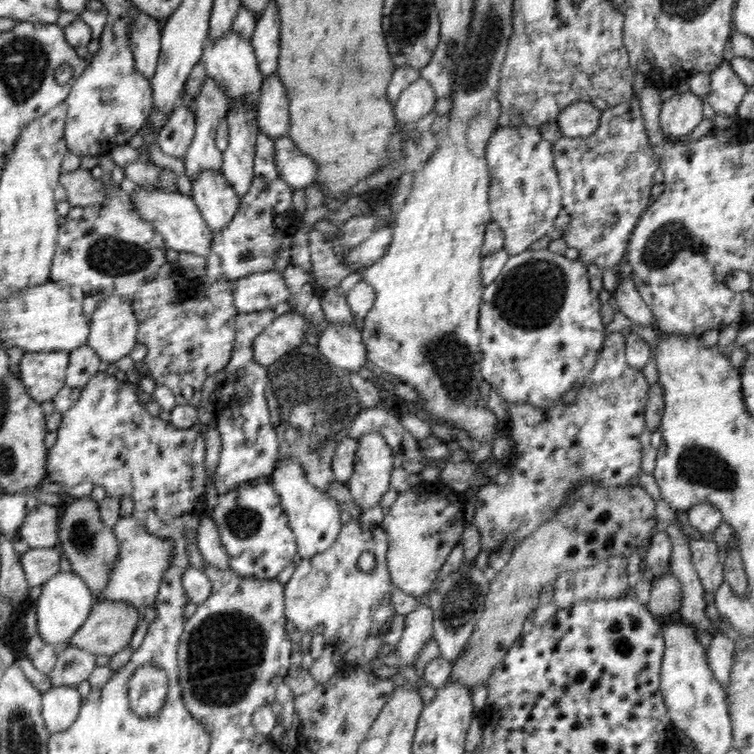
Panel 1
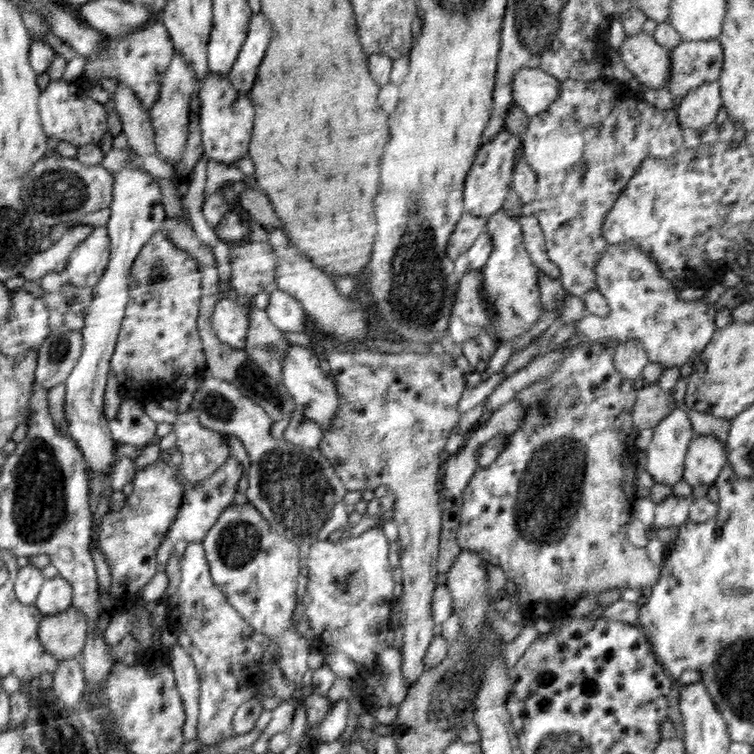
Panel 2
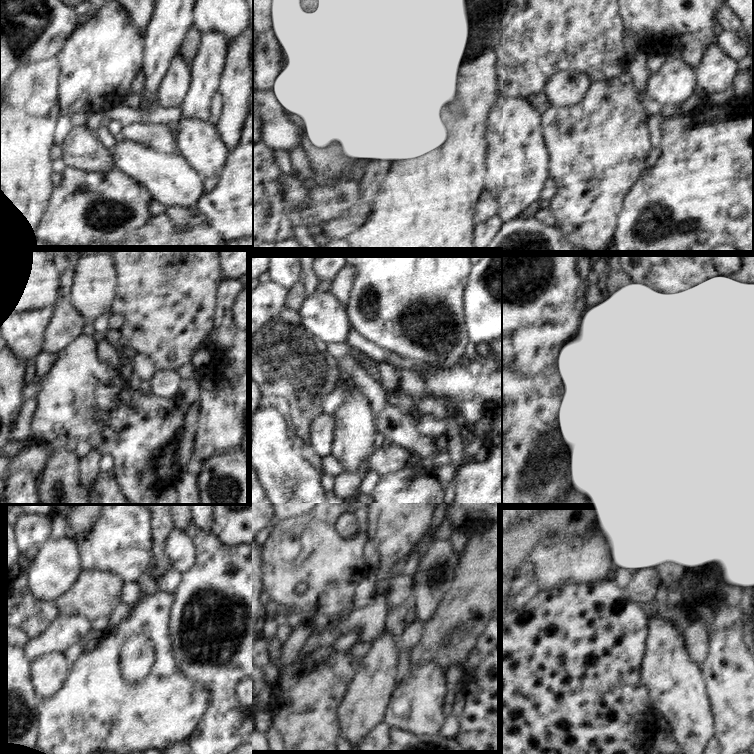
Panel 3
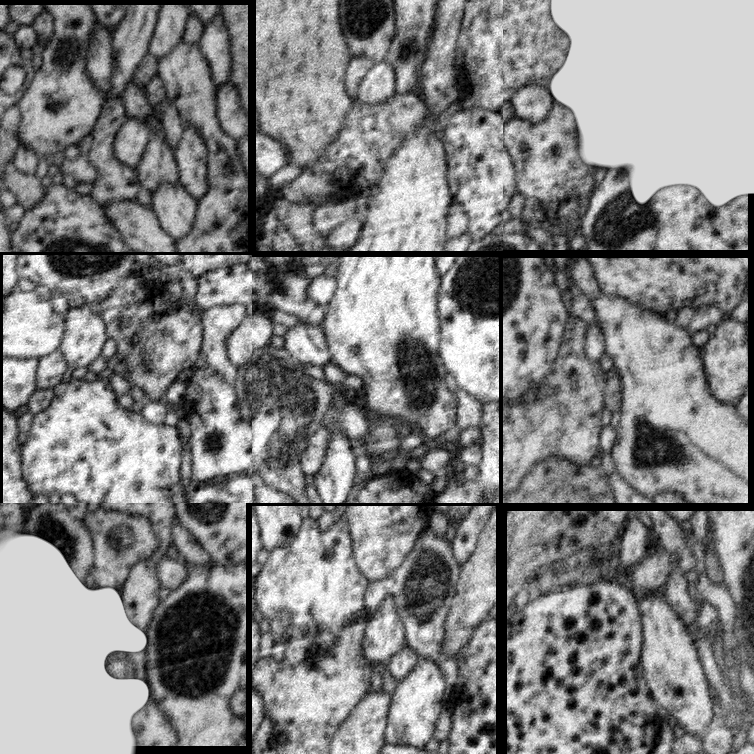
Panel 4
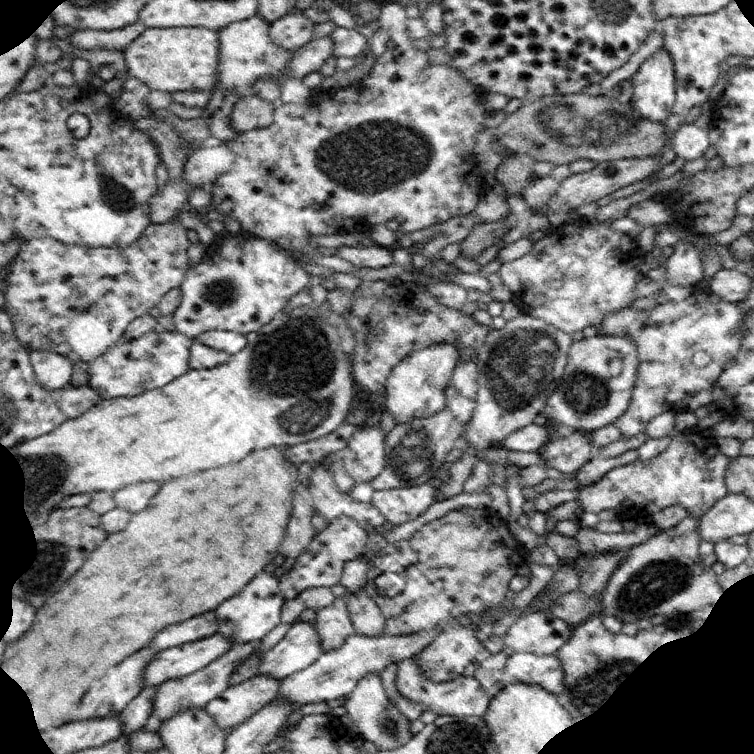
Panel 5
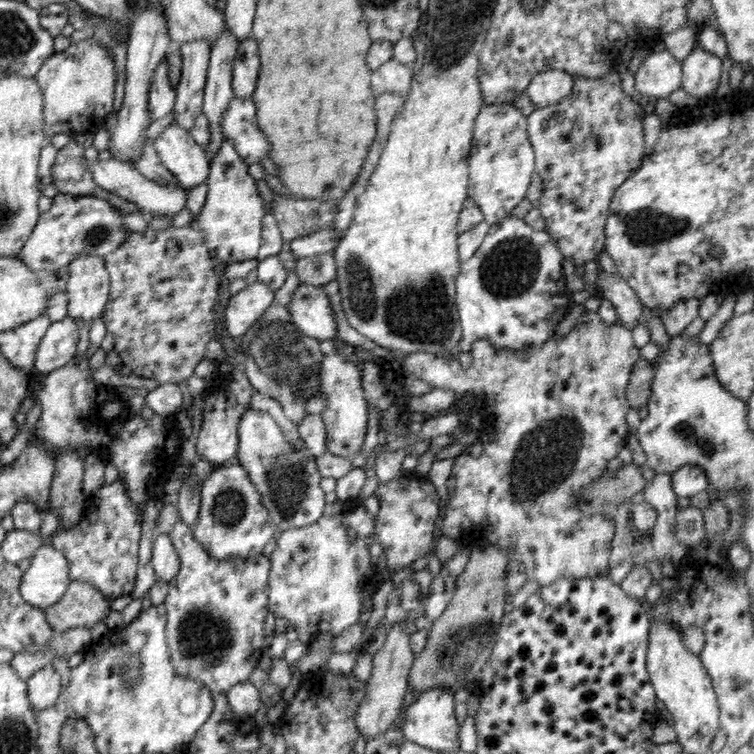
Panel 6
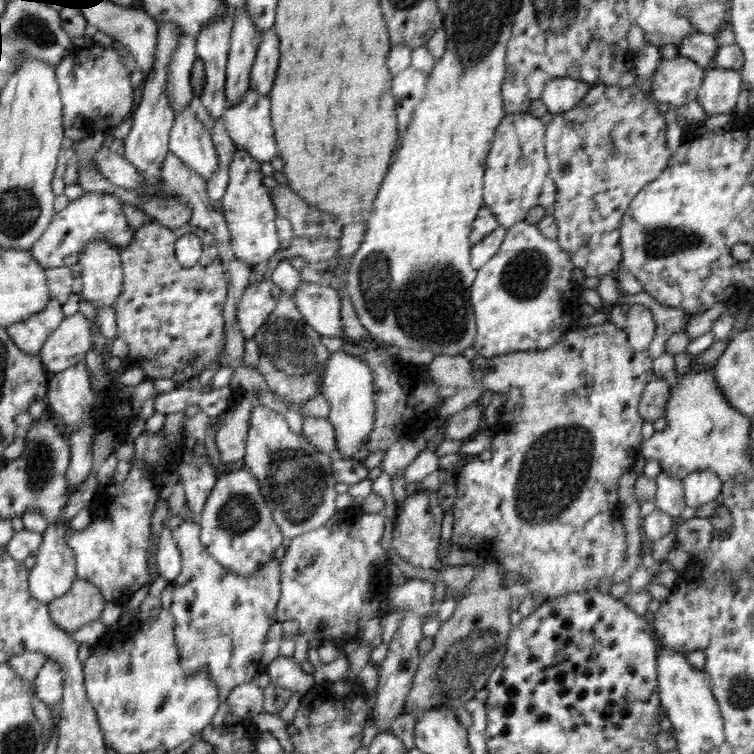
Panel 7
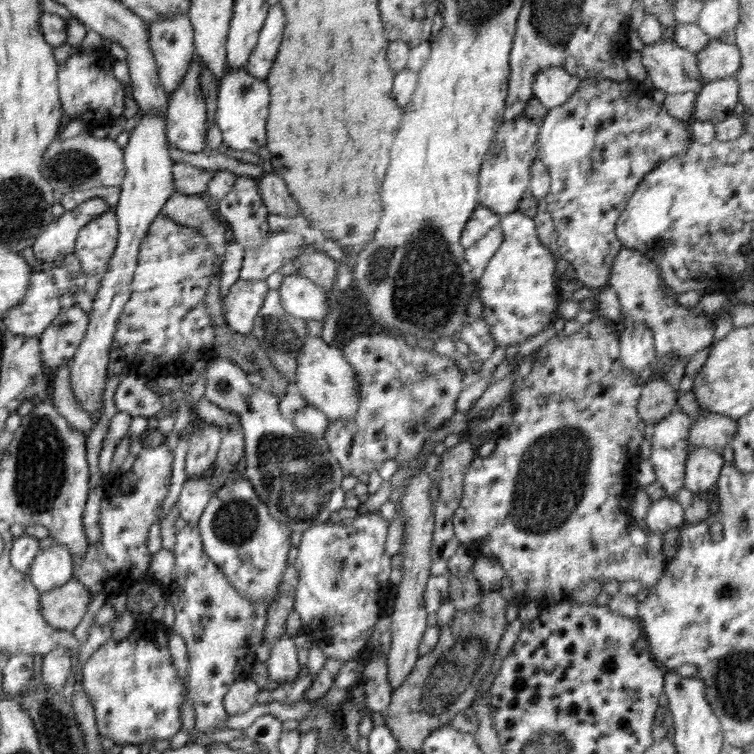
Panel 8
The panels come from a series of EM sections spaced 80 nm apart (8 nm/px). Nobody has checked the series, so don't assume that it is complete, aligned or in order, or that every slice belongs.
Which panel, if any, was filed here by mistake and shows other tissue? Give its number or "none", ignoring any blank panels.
none

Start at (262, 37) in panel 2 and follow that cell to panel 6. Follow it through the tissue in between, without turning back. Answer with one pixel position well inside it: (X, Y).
(246, 71)

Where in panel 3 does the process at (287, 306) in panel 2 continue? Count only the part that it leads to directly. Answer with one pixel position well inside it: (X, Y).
(328, 318)

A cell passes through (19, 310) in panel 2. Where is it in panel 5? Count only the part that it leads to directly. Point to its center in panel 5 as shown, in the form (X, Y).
(494, 675)

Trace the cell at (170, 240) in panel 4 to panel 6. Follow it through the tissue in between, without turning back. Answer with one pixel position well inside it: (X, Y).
(154, 198)

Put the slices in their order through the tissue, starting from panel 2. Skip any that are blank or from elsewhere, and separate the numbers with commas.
2, 8, 5, 7, 6, 3, 1, 4

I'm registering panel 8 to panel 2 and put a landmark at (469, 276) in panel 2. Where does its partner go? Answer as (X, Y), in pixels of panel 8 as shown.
(478, 266)

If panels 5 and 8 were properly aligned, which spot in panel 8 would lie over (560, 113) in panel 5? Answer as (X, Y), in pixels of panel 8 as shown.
(482, 655)

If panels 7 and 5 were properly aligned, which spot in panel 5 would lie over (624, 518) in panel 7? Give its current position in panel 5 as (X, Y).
(367, 73)

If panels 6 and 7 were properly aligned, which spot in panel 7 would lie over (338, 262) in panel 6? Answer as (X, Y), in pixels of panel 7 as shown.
(353, 267)

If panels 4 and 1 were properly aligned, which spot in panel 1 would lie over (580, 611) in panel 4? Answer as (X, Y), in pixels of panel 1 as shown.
(601, 625)

